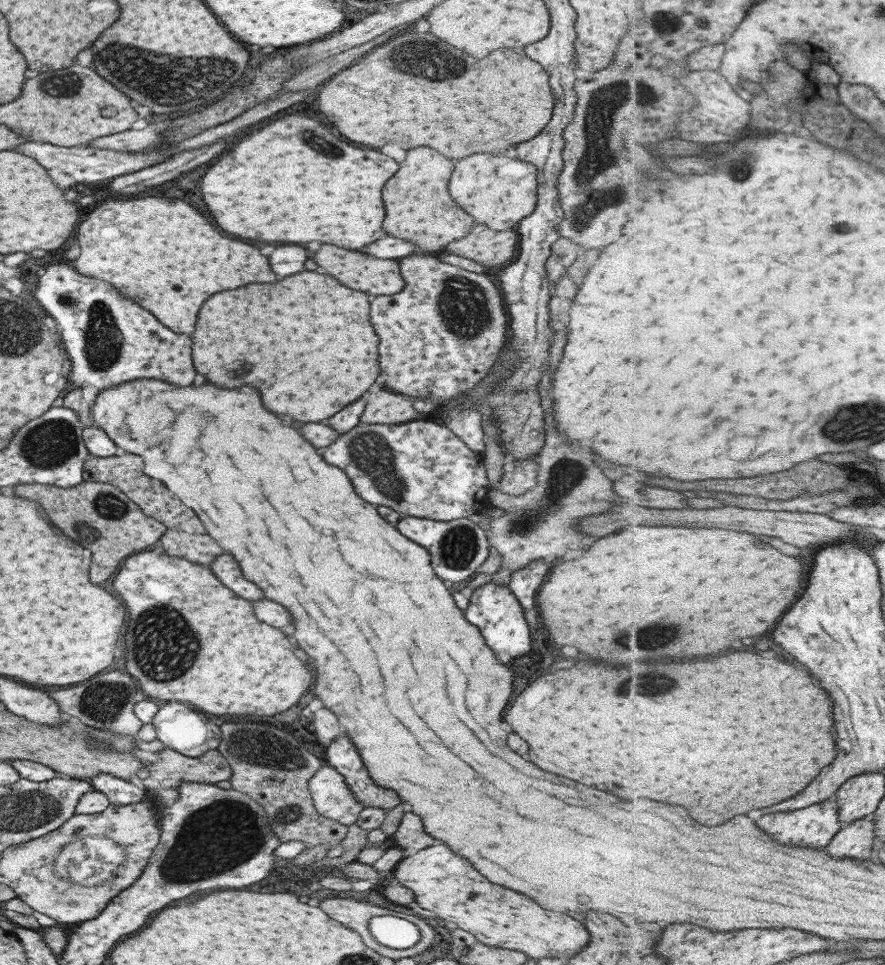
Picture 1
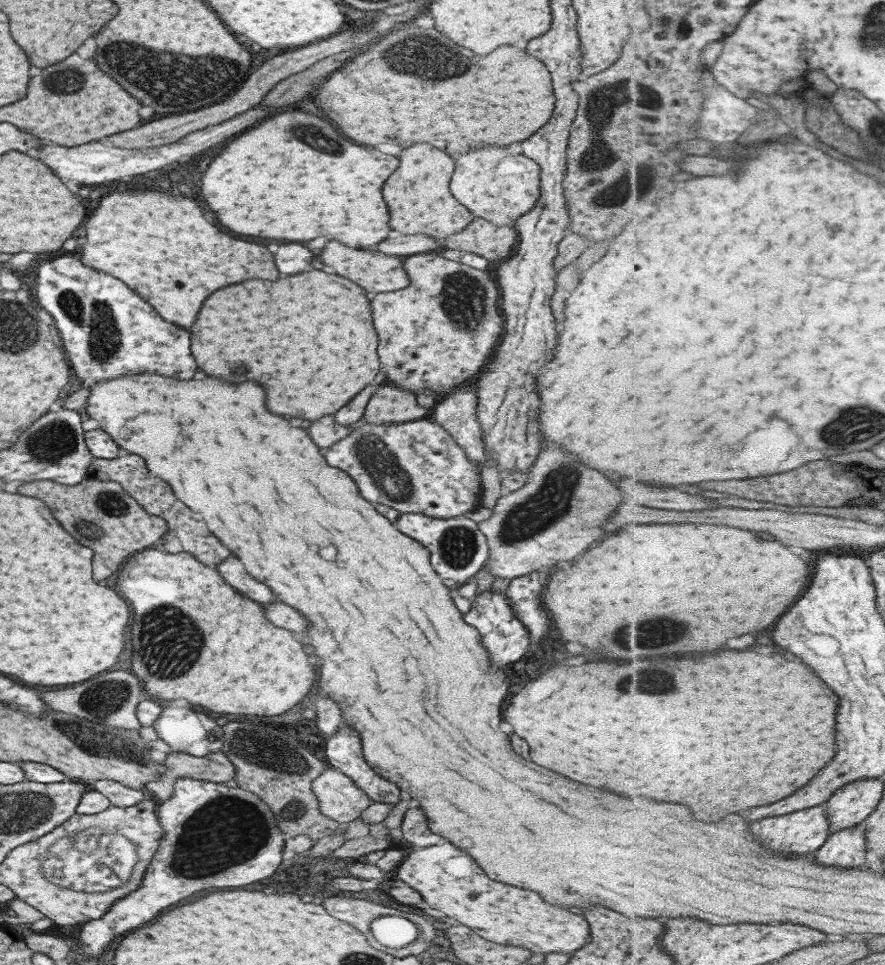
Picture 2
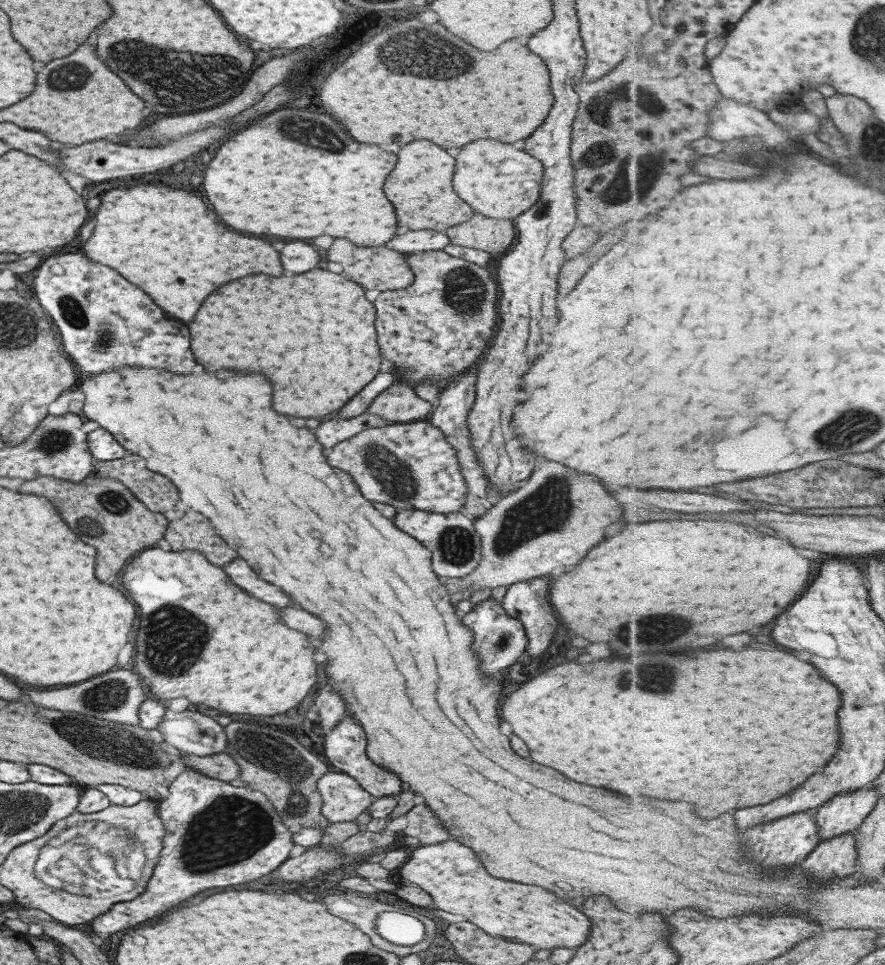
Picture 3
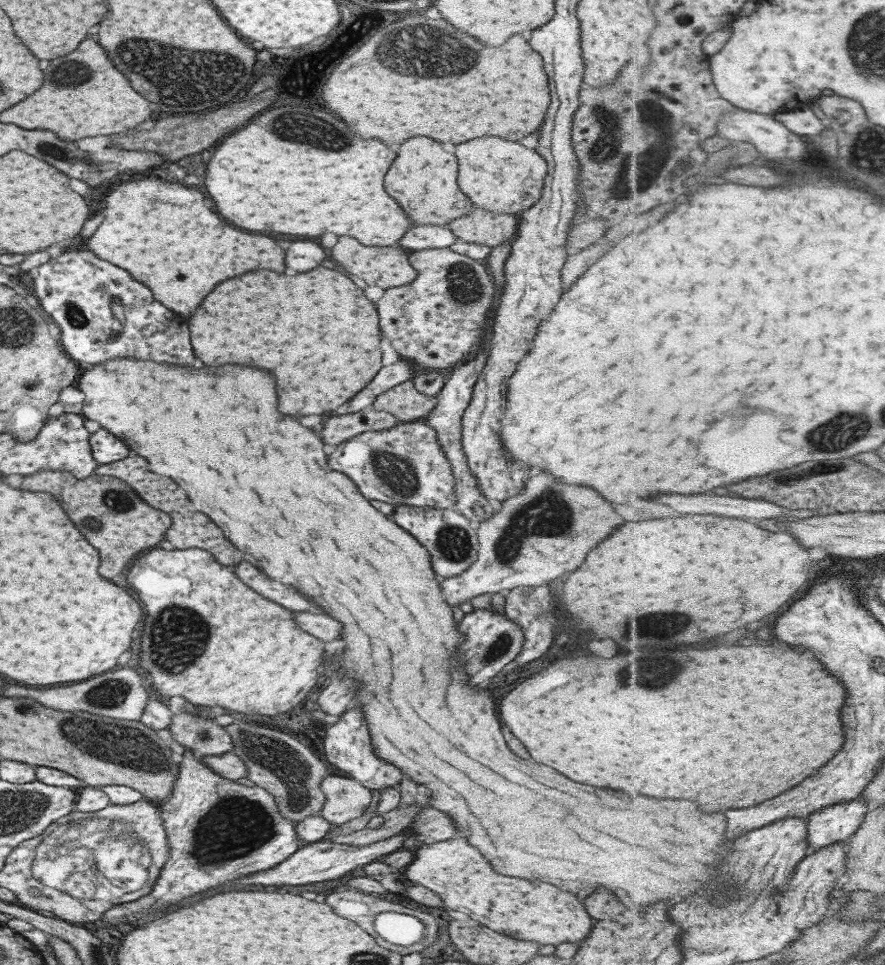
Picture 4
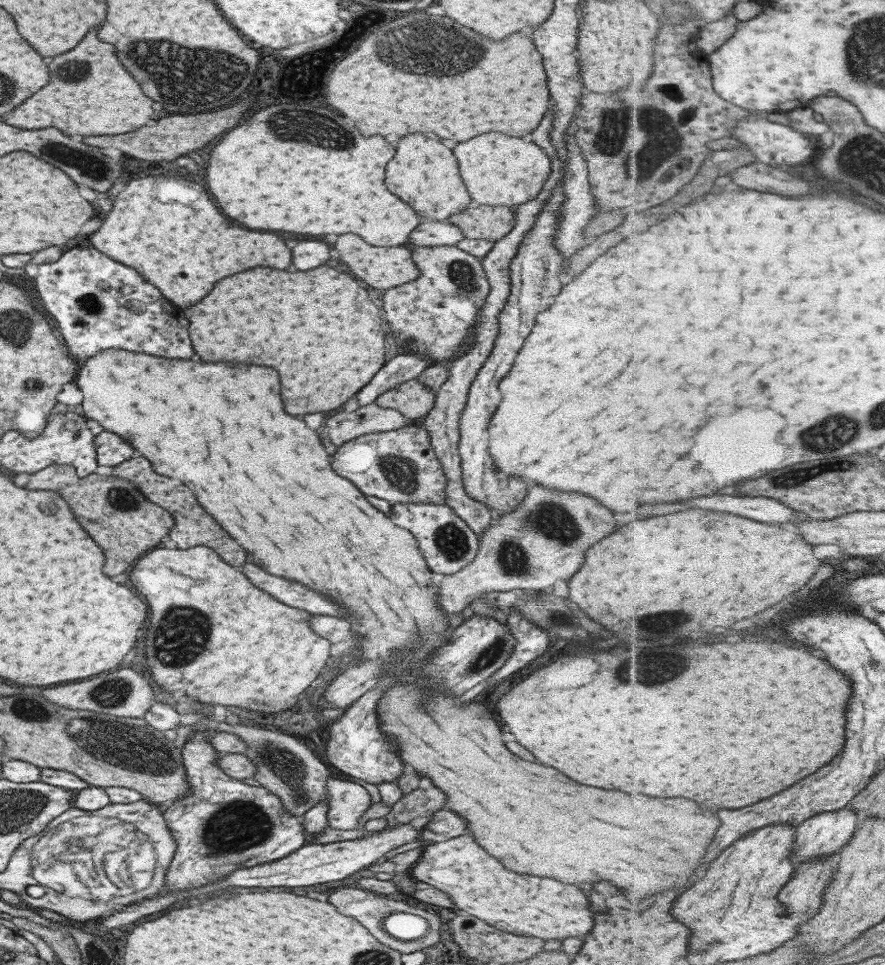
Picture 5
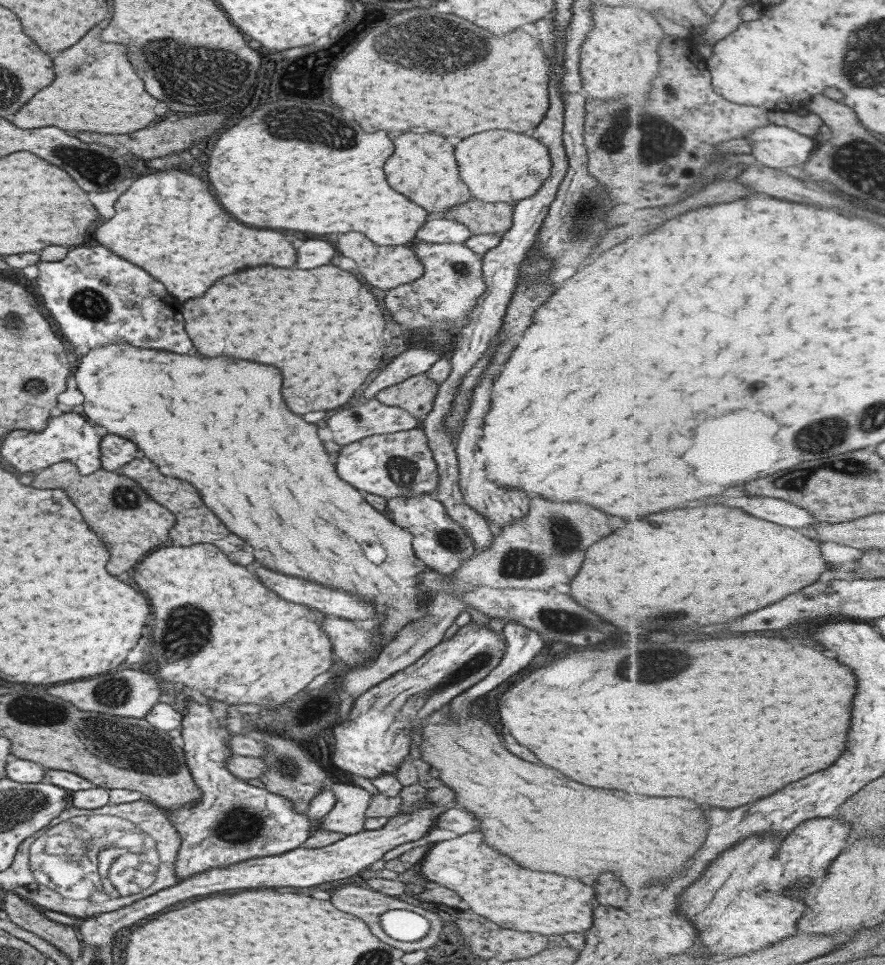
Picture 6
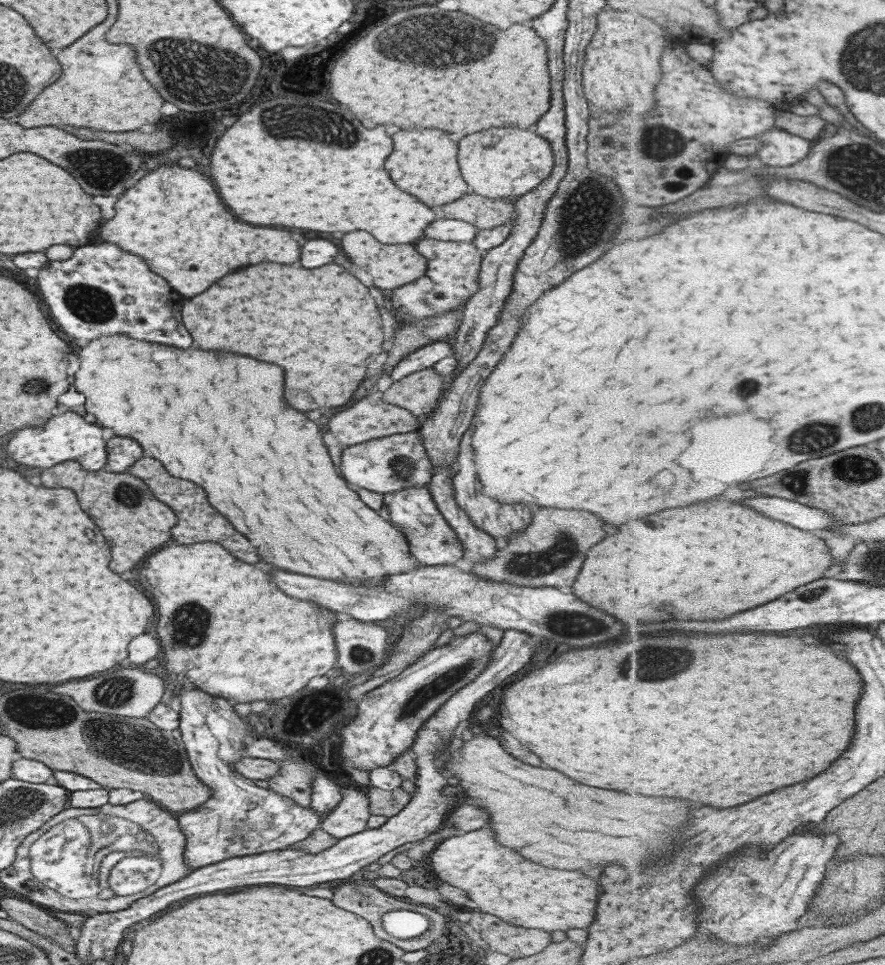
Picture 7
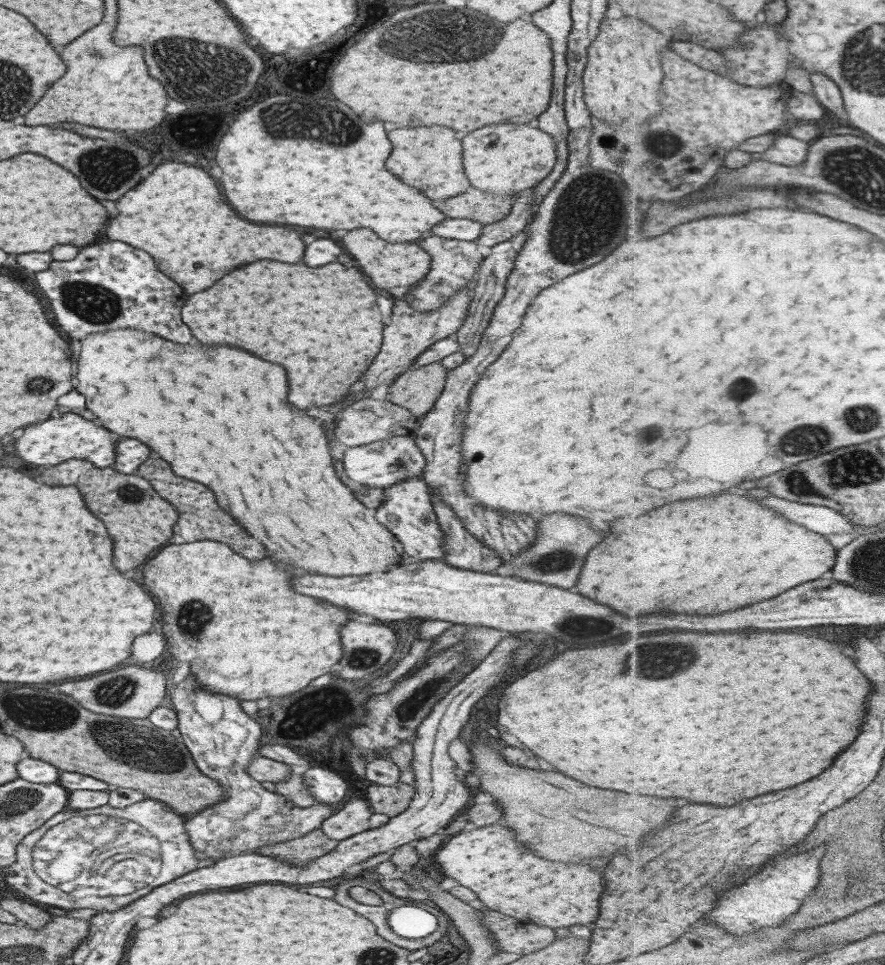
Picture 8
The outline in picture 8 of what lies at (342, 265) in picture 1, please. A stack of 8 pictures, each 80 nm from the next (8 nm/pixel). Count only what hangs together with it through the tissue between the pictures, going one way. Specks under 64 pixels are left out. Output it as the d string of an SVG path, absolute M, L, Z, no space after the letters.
M351 230L341 238L343 248L357 260L359 268L371 278L377 288L393 288L393 286L410 286L420 281L429 270L429 254L423 252L417 244L387 244L379 240L371 230Z

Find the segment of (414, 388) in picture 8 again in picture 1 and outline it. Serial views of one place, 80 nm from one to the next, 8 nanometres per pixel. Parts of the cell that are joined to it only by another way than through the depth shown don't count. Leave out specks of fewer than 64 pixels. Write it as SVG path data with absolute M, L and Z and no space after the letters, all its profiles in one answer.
M384 388L367 394L360 422L365 424L397 424L415 421L419 413L412 407L413 398Z

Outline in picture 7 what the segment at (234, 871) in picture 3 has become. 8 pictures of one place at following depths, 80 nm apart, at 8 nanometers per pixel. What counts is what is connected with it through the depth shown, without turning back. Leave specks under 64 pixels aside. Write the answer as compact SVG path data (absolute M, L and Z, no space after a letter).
M196 688L182 689L178 700L178 729L187 760L194 775L210 790L210 797L201 806L175 813L179 831L185 836L183 861L191 871L233 856L288 849L319 828L323 813L301 808L290 798L257 787L232 768L234 762L245 757L244 744L255 738L253 720L239 718L232 704Z

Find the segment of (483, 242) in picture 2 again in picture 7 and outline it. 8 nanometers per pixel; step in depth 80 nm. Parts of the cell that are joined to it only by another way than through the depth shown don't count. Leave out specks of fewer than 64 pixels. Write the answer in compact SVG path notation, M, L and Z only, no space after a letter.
M469 192L441 206L441 210L444 219L463 220L481 230L507 224L514 213L514 203L511 198L483 198Z

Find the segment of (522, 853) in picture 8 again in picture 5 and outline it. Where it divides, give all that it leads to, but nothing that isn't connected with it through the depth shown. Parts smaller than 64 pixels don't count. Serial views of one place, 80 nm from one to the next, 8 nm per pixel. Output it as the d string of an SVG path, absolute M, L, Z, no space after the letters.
M457 836L445 842L429 843L423 847L421 856L408 871L419 886L437 888L445 893L460 912L465 910L489 926L515 936L563 940L569 936L583 936L593 926L589 904L581 890L551 878L535 878L525 874L519 876L507 872L495 858L487 856L471 836Z

